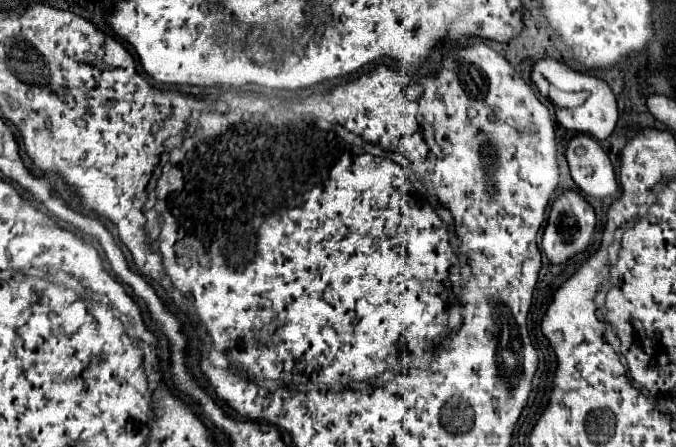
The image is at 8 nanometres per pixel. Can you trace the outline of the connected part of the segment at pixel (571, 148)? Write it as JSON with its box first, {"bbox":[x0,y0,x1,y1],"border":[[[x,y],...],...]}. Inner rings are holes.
{"bbox":[566,134,618,198],"border":[[[576,134],[566,148],[570,160],[570,172],[576,186],[586,196],[606,198],[616,194],[618,184],[612,162],[598,140],[588,134]]]}

